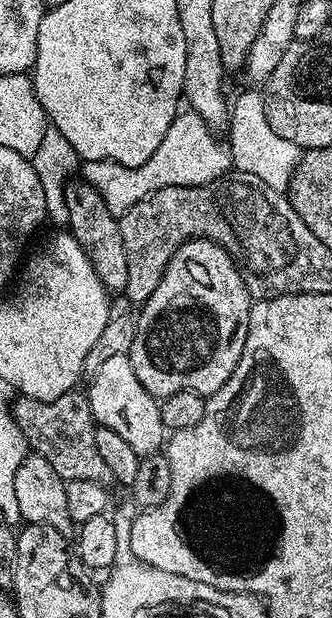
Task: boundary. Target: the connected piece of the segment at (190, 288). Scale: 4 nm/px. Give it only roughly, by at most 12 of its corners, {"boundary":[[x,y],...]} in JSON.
{"boundary":[[195,237],[135,317],[156,399],[205,398],[241,359],[253,298]]}

